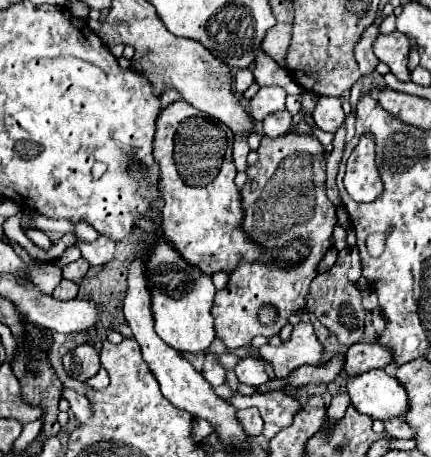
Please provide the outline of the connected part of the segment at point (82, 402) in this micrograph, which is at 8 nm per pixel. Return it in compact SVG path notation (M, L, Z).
M64 389L62 399L66 399L70 403L72 413L78 419L78 423L86 423L90 419L90 403L88 403L88 399L84 395L76 393L74 389Z

